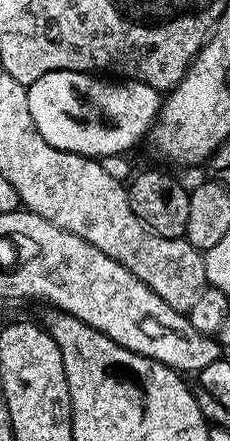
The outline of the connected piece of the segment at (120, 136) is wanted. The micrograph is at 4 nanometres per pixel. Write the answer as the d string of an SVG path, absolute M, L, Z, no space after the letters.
M51 71L35 79L28 85L27 107L31 111L31 119L35 119L35 127L51 147L59 147L68 153L78 153L84 157L106 159L116 153L125 153L133 149L141 140L146 140L152 130L157 113L161 110L162 94L147 83L128 79L106 79L101 75L80 73L79 71Z

